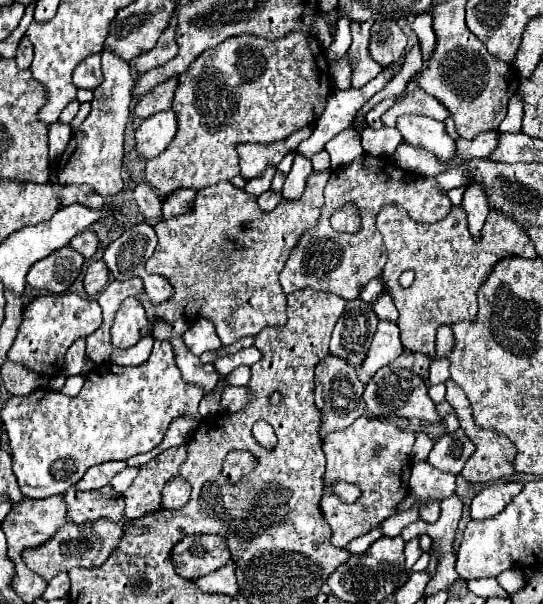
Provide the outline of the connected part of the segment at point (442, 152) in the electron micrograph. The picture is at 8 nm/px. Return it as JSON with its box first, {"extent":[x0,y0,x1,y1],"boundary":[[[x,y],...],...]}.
{"extent":[396,116,456,168],"boundary":[[[400,116],[396,128],[408,144],[432,152],[448,168],[454,166],[456,142],[448,136],[444,122],[428,116]]]}

